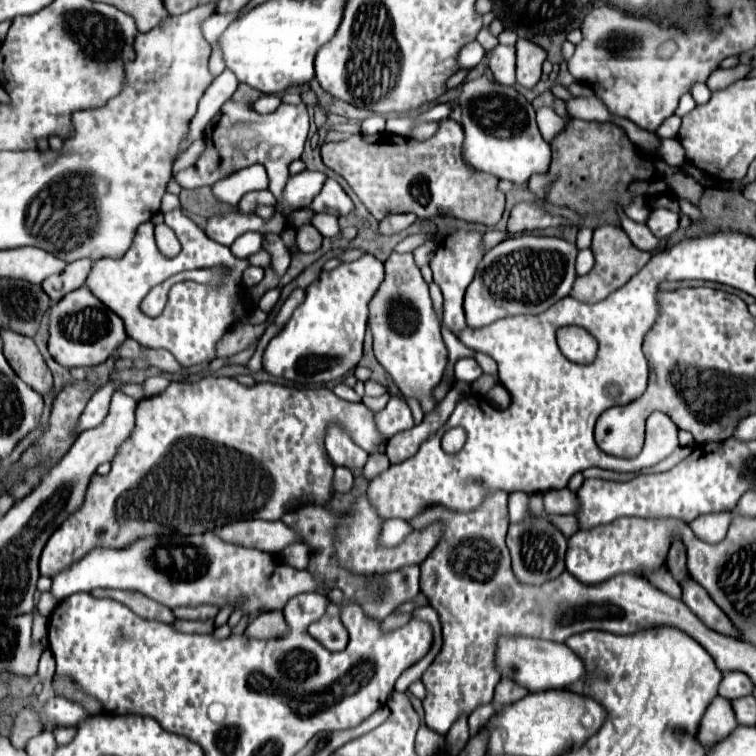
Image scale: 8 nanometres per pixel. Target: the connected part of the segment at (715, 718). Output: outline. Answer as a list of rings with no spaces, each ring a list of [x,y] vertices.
[[[716,697],[706,709],[706,717],[702,719],[702,729],[698,731],[698,741],[712,749],[716,743],[726,739],[738,727],[732,703],[726,697]]]

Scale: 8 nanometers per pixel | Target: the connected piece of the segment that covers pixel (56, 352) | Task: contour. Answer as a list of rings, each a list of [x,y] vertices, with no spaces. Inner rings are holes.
[[[88,287],[68,293],[60,303],[50,309],[50,341],[48,349],[56,363],[66,369],[84,367],[90,369],[100,365],[108,357],[116,355],[120,345],[128,339],[124,321],[108,309]]]

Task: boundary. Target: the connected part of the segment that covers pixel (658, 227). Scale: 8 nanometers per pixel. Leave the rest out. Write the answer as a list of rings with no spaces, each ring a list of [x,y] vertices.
[[[654,207],[648,217],[648,227],[658,239],[664,239],[678,229],[678,213],[664,207]]]

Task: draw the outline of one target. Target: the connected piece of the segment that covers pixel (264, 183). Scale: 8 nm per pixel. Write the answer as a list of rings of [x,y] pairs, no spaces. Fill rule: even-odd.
[[[252,165],[232,173],[230,177],[224,177],[216,185],[212,185],[212,191],[220,201],[238,205],[244,193],[266,189],[266,187],[268,187],[268,177],[264,165]]]

